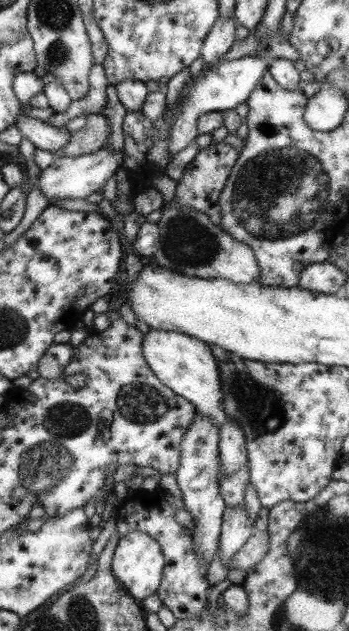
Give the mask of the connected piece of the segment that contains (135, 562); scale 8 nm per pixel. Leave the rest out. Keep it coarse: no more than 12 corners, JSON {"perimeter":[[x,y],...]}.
{"perimeter":[[129,531],[110,571],[139,603],[156,593],[164,566],[157,542]]}

